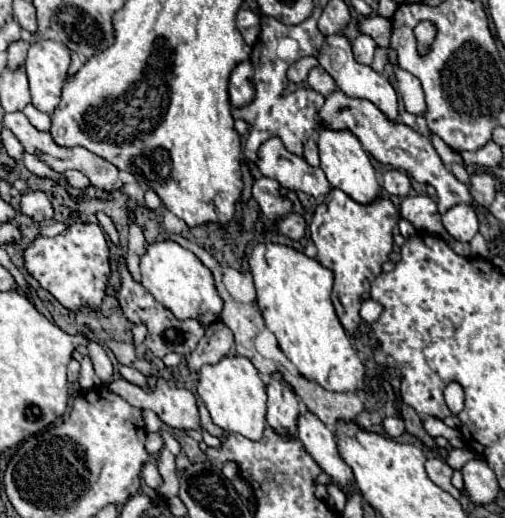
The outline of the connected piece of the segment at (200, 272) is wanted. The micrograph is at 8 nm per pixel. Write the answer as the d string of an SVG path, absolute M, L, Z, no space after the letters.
M172 240L150 244L146 254L140 260L140 270L142 270L142 286L160 304L164 304L164 308L168 308L178 320L194 318L204 328L208 328L220 318L224 302L216 292L212 272L204 264L200 264L200 260L196 260L196 256L186 248L182 248L180 244Z

